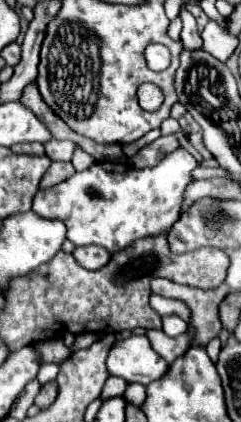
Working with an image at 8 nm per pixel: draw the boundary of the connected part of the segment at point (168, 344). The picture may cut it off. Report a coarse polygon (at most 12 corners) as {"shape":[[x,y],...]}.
{"shape":[[149,330],[153,350],[175,362],[190,346],[192,332],[169,338],[161,330]]}

